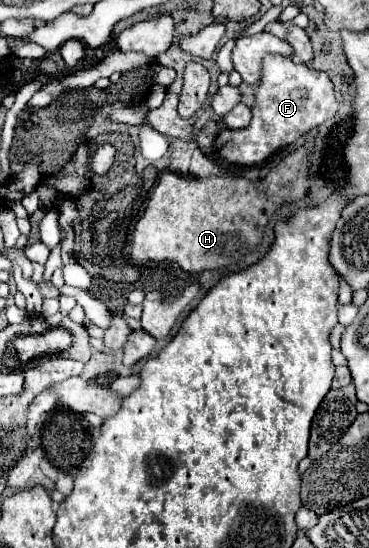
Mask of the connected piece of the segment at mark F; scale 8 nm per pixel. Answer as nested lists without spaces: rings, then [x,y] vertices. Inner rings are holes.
[[[267,55],[263,59],[263,75],[259,89],[255,93],[253,119],[245,129],[225,129],[217,135],[215,149],[221,159],[239,165],[259,165],[277,149],[295,143],[299,137],[307,135],[311,129],[319,127],[331,119],[339,103],[333,93],[333,83],[323,71],[315,71],[307,65],[297,65],[281,55]]]

